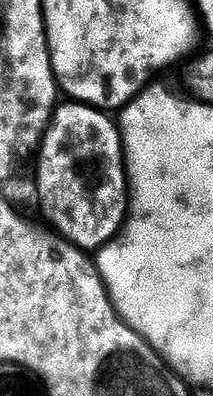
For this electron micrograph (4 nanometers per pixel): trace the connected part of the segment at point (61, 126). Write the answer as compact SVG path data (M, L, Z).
M79 103L57 104L56 112L52 115L52 124L44 132L44 140L40 142L38 158L40 162L36 165L36 193L40 196L40 209L44 212L44 217L48 221L53 221L55 232L63 237L65 241L85 251L99 251L103 245L110 241L115 241L120 230L124 228L128 219L128 203L130 194L128 191L128 172L124 169L124 139L120 135L120 126L115 120L112 121L107 112L93 109L91 105L81 105Z

